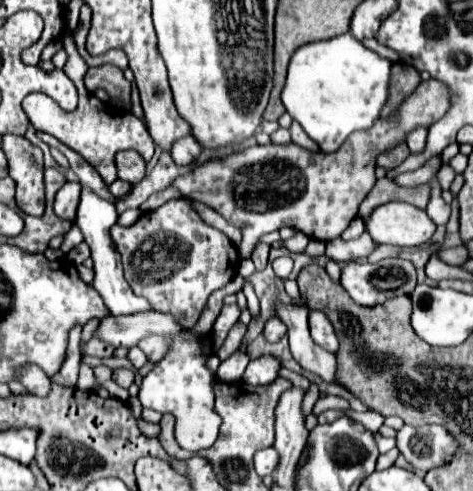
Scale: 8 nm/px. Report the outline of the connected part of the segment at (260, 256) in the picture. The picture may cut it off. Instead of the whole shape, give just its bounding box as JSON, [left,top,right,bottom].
[252,244,270,270]

